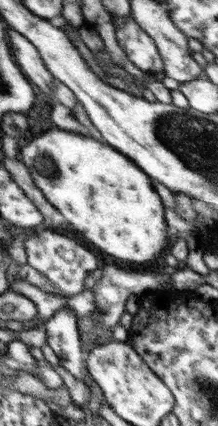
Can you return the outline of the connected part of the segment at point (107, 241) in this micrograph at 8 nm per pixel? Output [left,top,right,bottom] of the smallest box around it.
[18,128,169,265]

